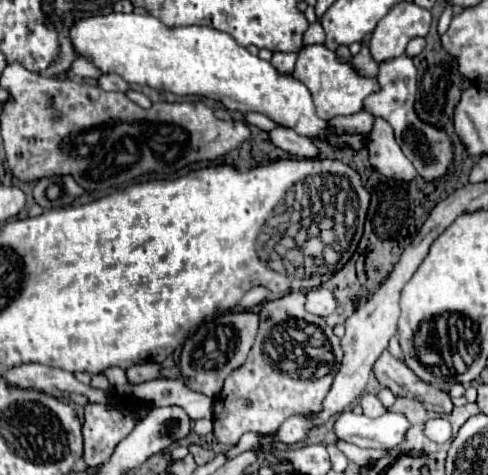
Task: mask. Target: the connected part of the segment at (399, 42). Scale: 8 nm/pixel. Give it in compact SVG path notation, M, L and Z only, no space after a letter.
M406 1L394 5L390 13L376 25L370 37L372 57L382 63L402 55L412 39L428 35L430 23L432 15L428 9Z

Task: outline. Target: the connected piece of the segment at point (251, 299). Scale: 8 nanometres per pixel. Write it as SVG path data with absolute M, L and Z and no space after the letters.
M254 287L254 289L250 289L250 291L242 297L240 307L242 307L244 311L254 311L254 309L258 309L258 307L266 301L266 295L268 295L268 289L264 289L264 287Z

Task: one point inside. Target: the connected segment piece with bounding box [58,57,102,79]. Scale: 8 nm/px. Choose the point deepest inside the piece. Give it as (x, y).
(82, 67)

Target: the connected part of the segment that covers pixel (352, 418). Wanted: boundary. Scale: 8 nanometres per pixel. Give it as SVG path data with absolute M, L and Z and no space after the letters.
M346 411L338 417L334 429L342 441L354 443L358 447L392 449L406 439L410 419L404 413L392 413L392 411L388 411L378 419Z

